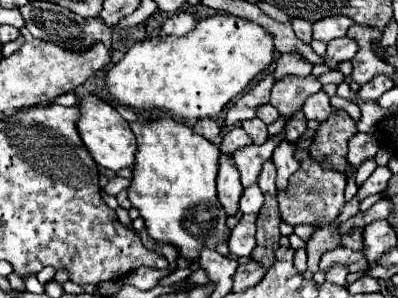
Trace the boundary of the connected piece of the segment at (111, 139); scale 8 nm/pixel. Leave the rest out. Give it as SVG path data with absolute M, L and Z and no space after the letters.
M96 95L82 97L78 101L78 109L80 109L80 115L76 119L76 129L78 129L78 135L84 141L86 149L90 151L92 159L110 171L120 171L124 167L132 167L134 155L136 155L136 137L134 137L128 121L122 119L122 115L112 105L98 99Z

